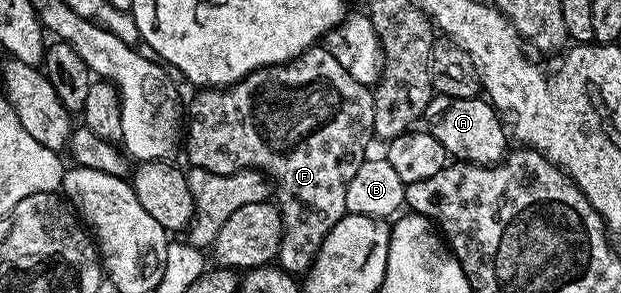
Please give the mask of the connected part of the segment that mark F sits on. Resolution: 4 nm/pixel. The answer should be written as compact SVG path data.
M316 45L283 66L261 67L222 89L203 89L185 111L185 147L191 167L200 167L214 175L232 175L252 169L263 172L273 184L273 199L283 218L283 236L277 256L278 266L294 277L310 271L329 229L348 214L345 193L349 181L368 158L367 146L373 143L372 88L353 81L349 72L326 46Z

